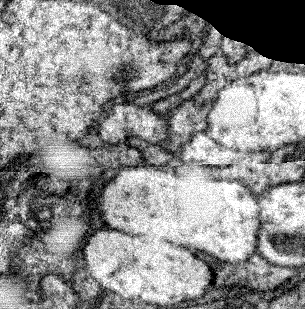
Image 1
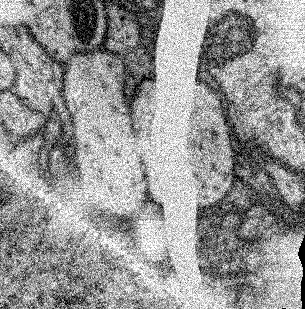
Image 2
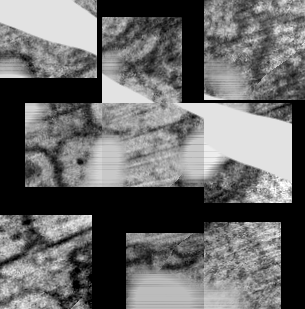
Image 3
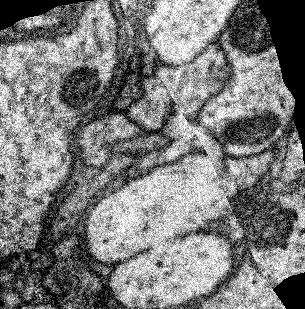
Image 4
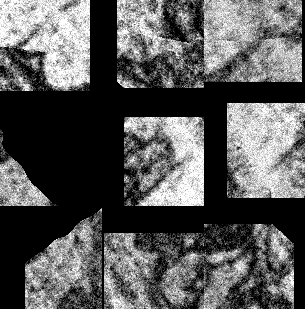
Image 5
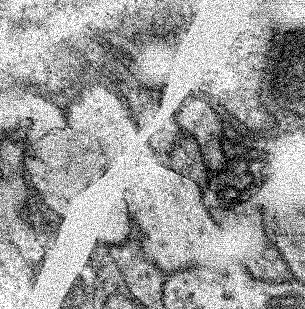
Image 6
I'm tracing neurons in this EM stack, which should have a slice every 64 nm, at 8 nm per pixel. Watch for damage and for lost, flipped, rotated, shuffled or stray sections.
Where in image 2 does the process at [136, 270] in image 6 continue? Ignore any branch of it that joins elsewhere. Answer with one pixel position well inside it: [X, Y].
[123, 38]

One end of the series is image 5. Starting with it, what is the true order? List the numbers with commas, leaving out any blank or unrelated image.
5, 4, 2, 1, 3, 6

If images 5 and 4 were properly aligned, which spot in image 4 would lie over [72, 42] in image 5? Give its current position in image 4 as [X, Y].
[168, 276]

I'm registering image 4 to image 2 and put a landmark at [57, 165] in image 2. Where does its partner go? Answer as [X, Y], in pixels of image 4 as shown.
[122, 160]

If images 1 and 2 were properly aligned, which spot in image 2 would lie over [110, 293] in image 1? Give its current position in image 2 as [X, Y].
[235, 163]

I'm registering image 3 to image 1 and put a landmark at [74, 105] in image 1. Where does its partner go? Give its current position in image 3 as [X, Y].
[212, 260]

